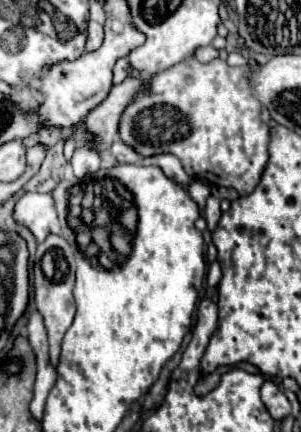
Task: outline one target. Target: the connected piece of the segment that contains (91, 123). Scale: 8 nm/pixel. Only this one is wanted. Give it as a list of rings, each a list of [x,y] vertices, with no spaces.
[[[127,78],[121,84],[113,86],[109,96],[83,120],[85,130],[93,136],[91,142],[87,142],[97,152],[103,152],[111,148],[115,136],[117,136],[117,120],[121,118],[121,112],[125,110],[125,104],[133,100],[137,94],[137,88],[141,88],[147,80],[141,78]]]

